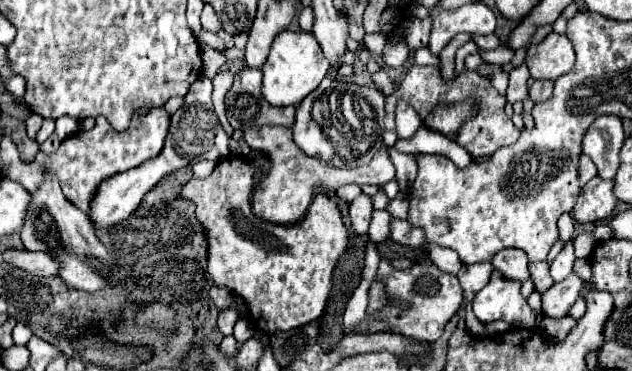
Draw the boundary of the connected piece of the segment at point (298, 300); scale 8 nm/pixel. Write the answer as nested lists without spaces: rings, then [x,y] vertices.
[[[229,156],[221,160],[207,178],[191,178],[181,188],[181,198],[195,204],[195,214],[203,222],[209,238],[209,276],[215,286],[227,288],[231,294],[241,296],[249,308],[249,322],[263,334],[277,330],[291,330],[305,326],[325,314],[333,290],[333,272],[347,252],[347,228],[341,220],[341,212],[333,196],[317,192],[311,206],[307,208],[305,220],[297,226],[277,226],[259,220],[251,214],[251,194],[263,180],[265,172],[251,164],[247,158]]]

